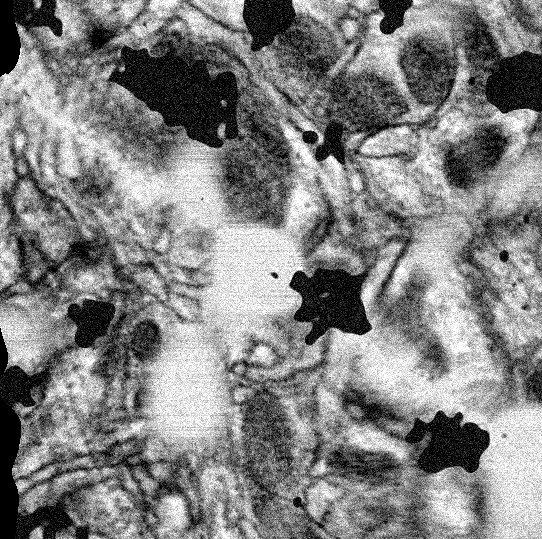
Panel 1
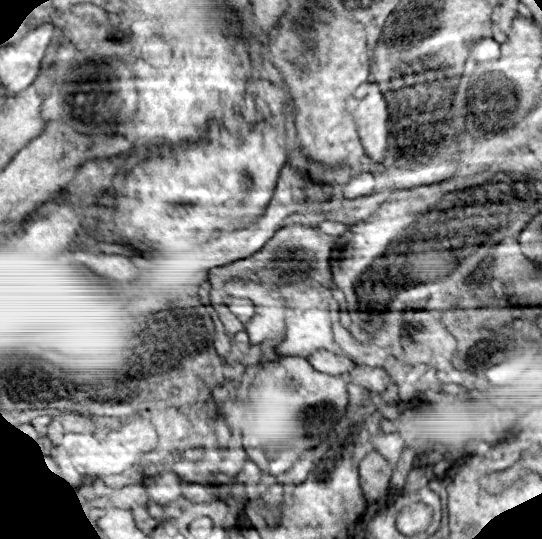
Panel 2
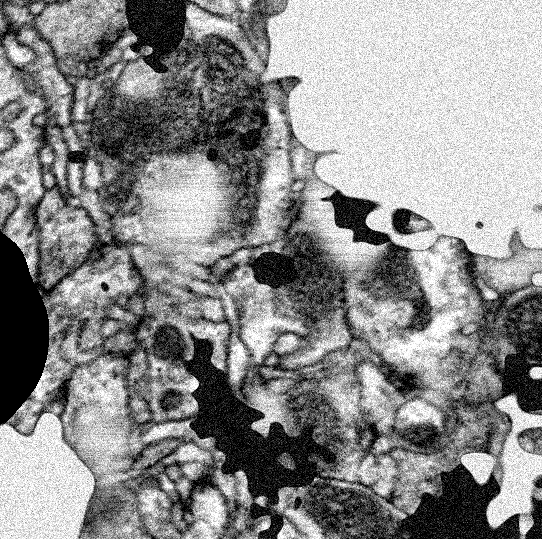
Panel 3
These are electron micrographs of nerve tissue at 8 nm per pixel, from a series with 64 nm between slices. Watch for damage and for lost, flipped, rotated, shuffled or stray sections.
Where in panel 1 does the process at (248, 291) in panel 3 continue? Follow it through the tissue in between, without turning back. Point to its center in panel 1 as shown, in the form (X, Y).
(233, 339)

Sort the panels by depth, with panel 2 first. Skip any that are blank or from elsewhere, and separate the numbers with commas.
2, 1, 3

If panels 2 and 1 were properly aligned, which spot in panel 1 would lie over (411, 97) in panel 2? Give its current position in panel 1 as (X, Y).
(373, 105)

